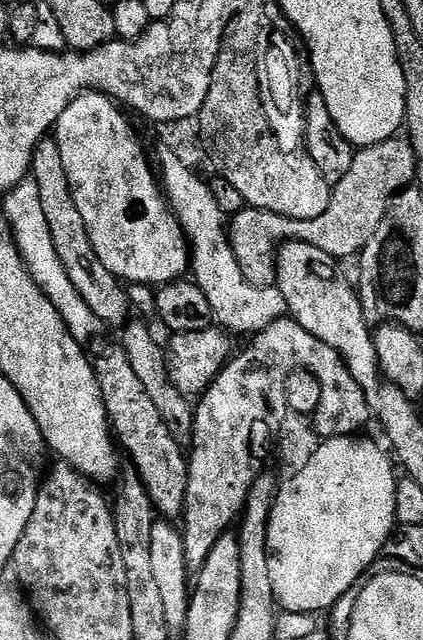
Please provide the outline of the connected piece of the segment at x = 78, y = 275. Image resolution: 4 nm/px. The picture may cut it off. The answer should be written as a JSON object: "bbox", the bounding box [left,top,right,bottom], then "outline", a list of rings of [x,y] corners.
{"bbox":[31,138,131,329],"outline":[[[46,138],[35,146],[31,178],[35,186],[39,186],[39,202],[43,202],[43,215],[47,217],[47,226],[51,226],[51,242],[55,242],[55,254],[59,254],[59,262],[63,262],[63,270],[67,270],[71,286],[79,290],[79,298],[91,306],[95,318],[99,318],[102,325],[109,327],[110,324],[120,329],[128,324],[131,305],[126,285],[111,274],[103,262],[99,262],[99,254],[95,254],[95,246],[91,246],[91,238],[87,238],[87,226],[83,226],[83,217],[75,206],[75,198],[67,182],[67,166],[63,166],[56,139]]]}

